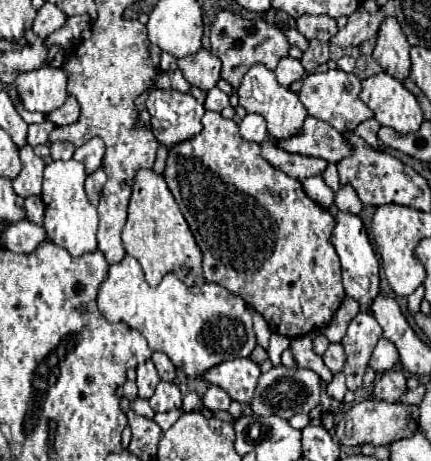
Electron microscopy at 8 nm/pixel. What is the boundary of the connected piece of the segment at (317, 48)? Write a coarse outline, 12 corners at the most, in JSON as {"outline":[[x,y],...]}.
{"outline":[[313,39],[301,59],[309,73],[329,61],[329,43]]}

